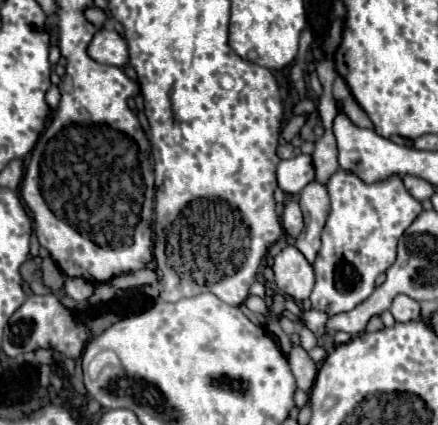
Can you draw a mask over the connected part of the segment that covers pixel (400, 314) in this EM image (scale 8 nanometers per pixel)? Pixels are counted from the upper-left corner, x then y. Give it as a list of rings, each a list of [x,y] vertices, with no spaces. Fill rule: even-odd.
[[[404,294],[394,298],[390,312],[396,318],[396,322],[414,322],[414,320],[420,320],[420,314],[422,314],[420,304],[414,302],[412,298],[406,298]]]

